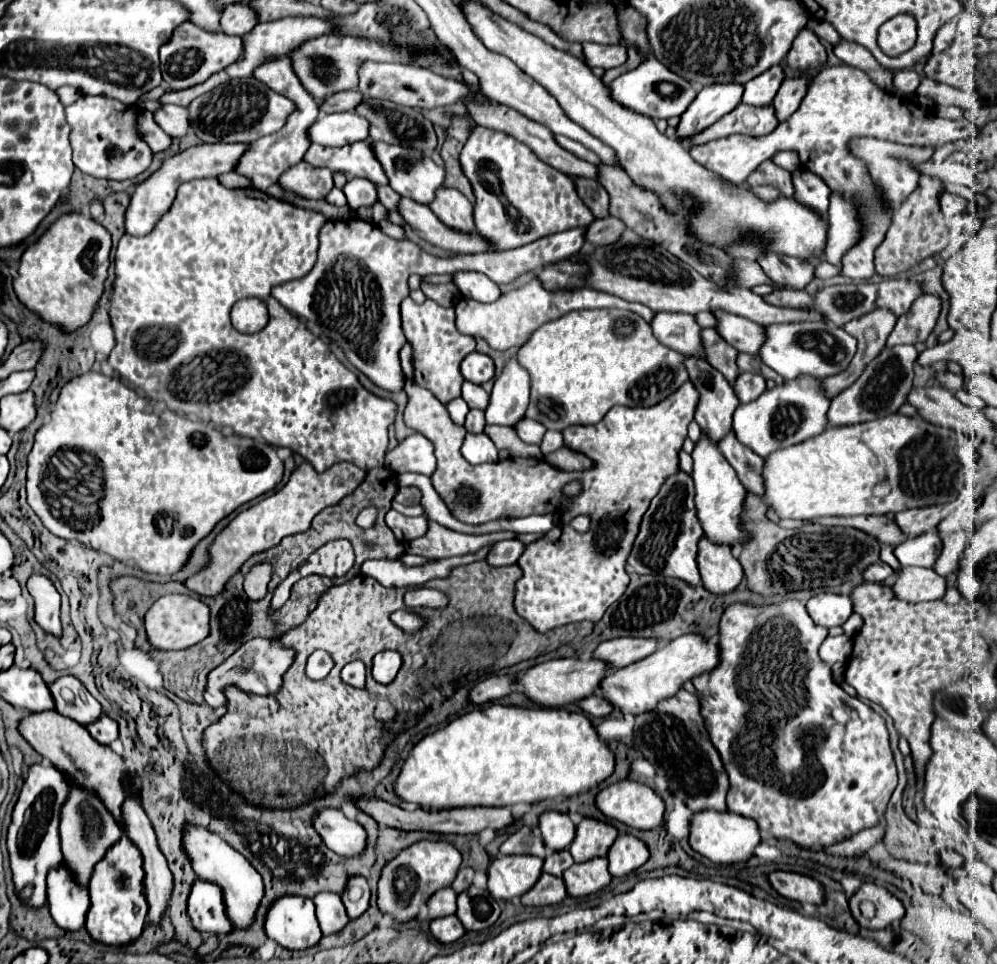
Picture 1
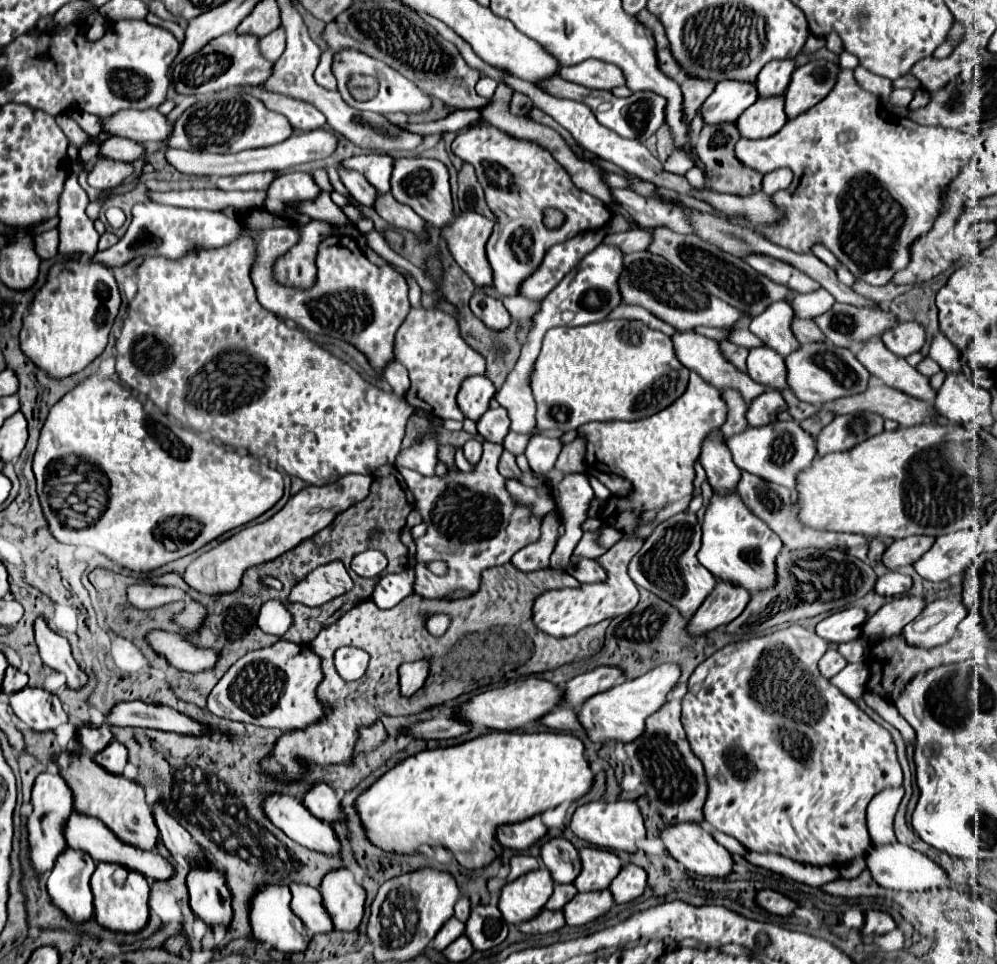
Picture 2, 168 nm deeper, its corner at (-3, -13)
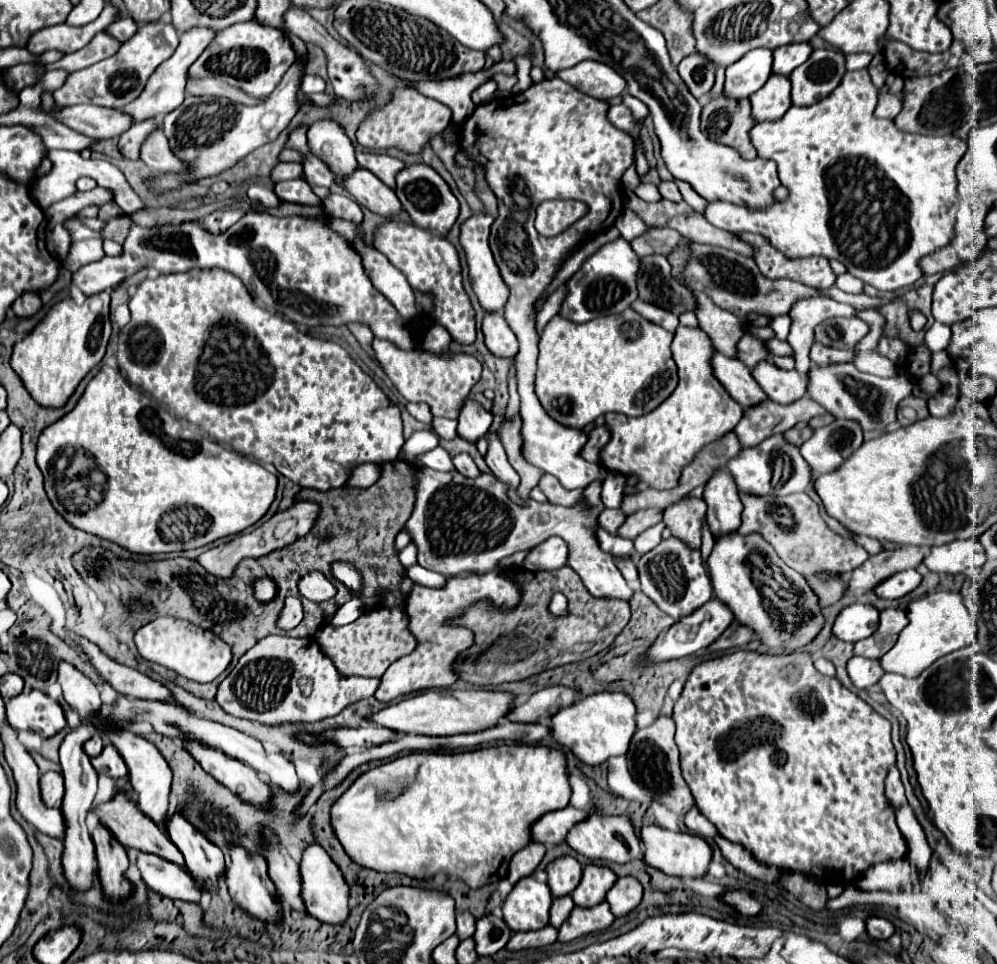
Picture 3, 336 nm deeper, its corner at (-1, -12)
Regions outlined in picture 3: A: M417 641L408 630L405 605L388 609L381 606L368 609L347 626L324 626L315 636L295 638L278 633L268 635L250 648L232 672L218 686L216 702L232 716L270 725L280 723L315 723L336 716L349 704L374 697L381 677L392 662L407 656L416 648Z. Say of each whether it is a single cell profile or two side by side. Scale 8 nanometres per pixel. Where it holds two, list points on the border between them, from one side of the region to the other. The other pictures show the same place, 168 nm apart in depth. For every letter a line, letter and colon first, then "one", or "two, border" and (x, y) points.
A: two, border (315, 636), (314, 638), (321, 647), (321, 651), (343, 674), (380, 678)

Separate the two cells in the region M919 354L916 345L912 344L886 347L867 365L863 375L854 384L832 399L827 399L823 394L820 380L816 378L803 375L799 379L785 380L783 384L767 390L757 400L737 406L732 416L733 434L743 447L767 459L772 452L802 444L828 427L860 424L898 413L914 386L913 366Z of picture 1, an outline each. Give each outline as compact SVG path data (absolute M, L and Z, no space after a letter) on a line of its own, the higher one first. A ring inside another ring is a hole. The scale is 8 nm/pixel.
M900 344L886 347L871 363L867 365L863 375L845 391L830 399L827 411L827 427L838 428L851 424L860 424L898 413L899 407L906 403L906 397L914 380L914 364L920 352L916 345Z
M803 375L799 379L785 380L751 403L740 403L732 416L732 431L743 447L767 459L772 452L802 444L828 428L829 405L830 399L823 394L820 380Z

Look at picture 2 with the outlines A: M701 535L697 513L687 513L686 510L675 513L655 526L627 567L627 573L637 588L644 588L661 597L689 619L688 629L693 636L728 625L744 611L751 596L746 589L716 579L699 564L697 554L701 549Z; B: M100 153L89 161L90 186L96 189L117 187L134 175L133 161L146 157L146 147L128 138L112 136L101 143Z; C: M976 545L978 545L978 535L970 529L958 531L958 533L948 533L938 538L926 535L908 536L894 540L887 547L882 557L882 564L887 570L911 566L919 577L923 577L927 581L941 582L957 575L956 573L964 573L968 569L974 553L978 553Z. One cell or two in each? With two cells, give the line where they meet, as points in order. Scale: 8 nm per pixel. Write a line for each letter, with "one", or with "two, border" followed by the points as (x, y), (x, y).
A: two, border (717, 579), (712, 591), (695, 610), (690, 619)
B: two, border (100, 153), (102, 152), (113, 158), (129, 160), (131, 162)
C: two, border (936, 537), (931, 547), (910, 565)

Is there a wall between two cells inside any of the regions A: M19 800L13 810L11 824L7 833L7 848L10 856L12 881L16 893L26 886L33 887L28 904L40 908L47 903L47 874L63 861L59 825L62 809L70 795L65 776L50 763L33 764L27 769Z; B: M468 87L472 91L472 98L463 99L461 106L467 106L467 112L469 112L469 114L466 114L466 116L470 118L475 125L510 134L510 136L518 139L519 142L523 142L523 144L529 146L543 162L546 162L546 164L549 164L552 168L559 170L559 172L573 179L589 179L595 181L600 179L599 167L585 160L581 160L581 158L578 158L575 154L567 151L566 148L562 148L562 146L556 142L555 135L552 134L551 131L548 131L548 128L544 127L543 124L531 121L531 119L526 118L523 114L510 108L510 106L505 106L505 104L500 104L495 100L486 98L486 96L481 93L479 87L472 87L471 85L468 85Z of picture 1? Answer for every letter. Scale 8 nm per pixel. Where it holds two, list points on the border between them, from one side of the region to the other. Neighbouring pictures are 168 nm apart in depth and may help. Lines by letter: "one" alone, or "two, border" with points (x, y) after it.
A: one
B: one

